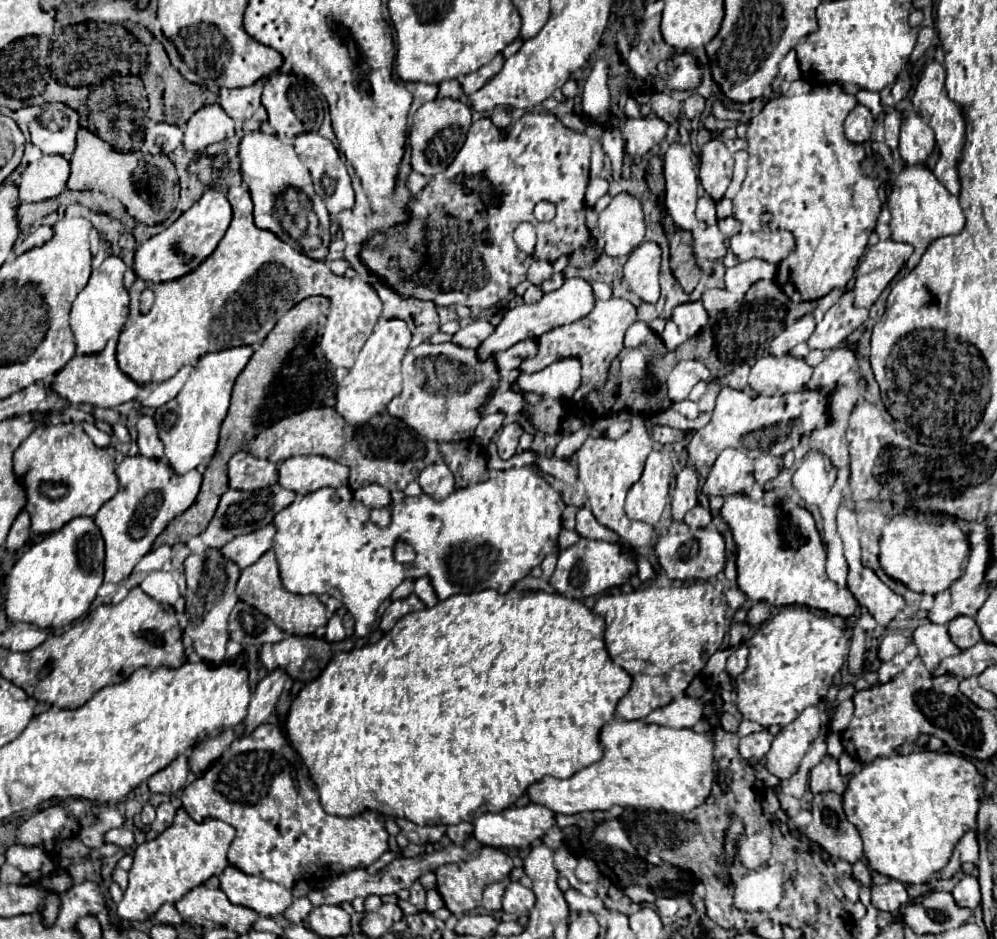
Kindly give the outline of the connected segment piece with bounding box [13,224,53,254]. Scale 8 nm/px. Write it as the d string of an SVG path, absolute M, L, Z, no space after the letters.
M37 226L31 234L27 234L27 238L25 240L21 240L19 244L15 244L15 248L13 248L13 254L23 254L23 252L27 252L27 250L31 250L31 248L35 248L35 246L39 246L39 244L43 244L45 240L49 240L53 236L53 232L51 232L51 226Z

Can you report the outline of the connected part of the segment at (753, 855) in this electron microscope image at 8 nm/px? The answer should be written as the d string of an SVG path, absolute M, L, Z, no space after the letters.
M765 832L749 834L739 844L739 858L747 870L757 870L771 858L771 838Z

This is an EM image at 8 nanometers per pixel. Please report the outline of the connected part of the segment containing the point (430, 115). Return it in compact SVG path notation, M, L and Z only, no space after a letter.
M435 98L431 102L421 104L419 110L411 116L409 168L423 176L433 176L433 174L445 172L465 138L469 124L471 124L469 110L465 108L465 104L461 104L455 98Z

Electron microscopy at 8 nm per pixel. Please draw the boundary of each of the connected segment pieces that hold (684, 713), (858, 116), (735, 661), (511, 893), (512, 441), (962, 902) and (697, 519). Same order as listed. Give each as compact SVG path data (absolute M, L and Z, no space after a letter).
M677 696L669 704L655 708L645 720L649 724L661 724L669 728L693 728L697 720L701 720L703 706L699 700L691 696Z
M857 104L857 106L849 112L849 116L845 118L845 136L847 136L847 140L851 140L851 142L855 142L855 144L867 142L873 124L875 124L873 114L871 114L865 106L859 106L859 104Z
M745 644L733 648L731 656L727 658L727 672L729 672L731 676L739 676L739 674L743 672L743 668L745 668L745 664L747 664L747 654L749 654L749 648L747 648Z
M511 882L503 892L503 912L513 916L527 916L535 906L535 896L531 888L525 888L521 882Z
M513 422L513 424L505 424L501 430L499 430L499 434L497 434L497 438L495 438L495 450L497 450L497 454L501 456L501 458L509 458L509 456L513 456L515 454L515 450L517 450L517 438L519 438L519 426Z
M963 876L959 880L959 884L953 888L953 898L959 906L967 906L971 910L975 910L981 902L981 894L979 894L979 884L973 876Z
M695 506L695 508L691 508L691 512L687 512L687 516L683 516L683 522L691 528L707 528L707 526L711 526L711 514L709 514L709 510Z

